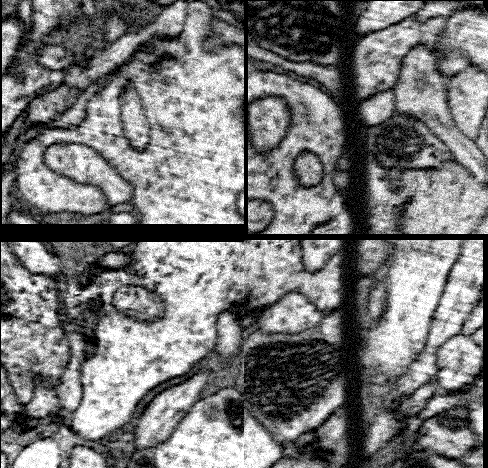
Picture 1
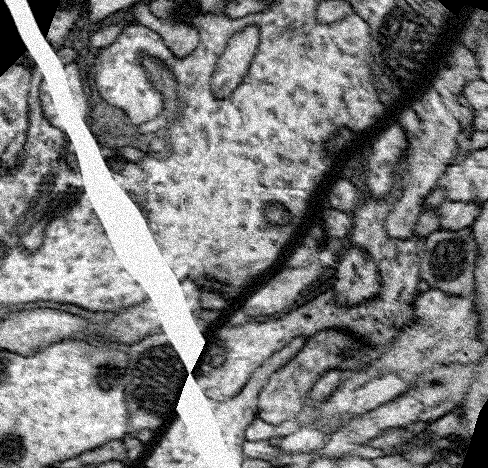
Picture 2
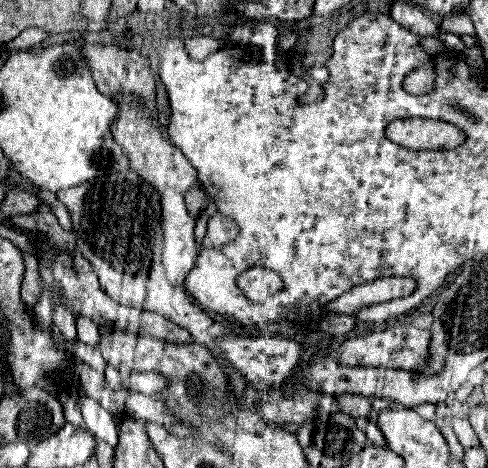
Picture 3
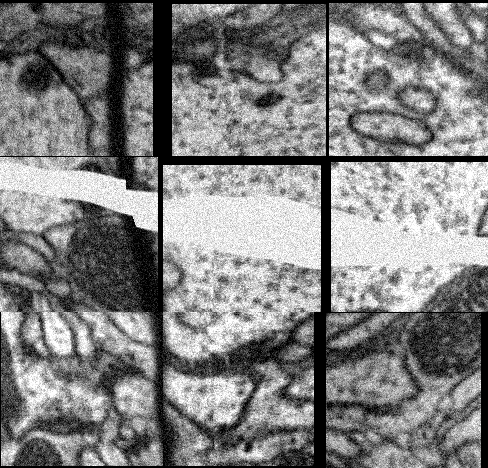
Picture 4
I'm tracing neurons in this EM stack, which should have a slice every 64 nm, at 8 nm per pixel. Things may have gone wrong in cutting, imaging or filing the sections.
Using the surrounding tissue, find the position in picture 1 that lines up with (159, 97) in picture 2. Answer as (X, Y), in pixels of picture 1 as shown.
(92, 180)

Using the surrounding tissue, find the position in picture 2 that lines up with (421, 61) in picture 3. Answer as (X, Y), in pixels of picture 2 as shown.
(161, 34)

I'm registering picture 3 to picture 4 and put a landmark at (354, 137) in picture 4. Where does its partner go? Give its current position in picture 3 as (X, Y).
(390, 148)

